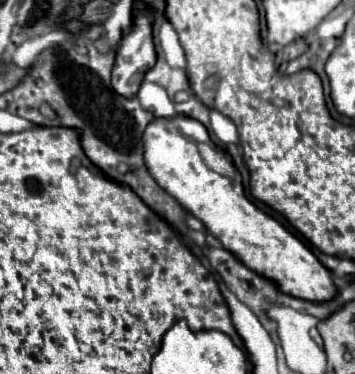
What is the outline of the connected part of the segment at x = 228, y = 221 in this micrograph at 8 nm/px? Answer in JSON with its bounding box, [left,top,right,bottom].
[143,114,337,302]

